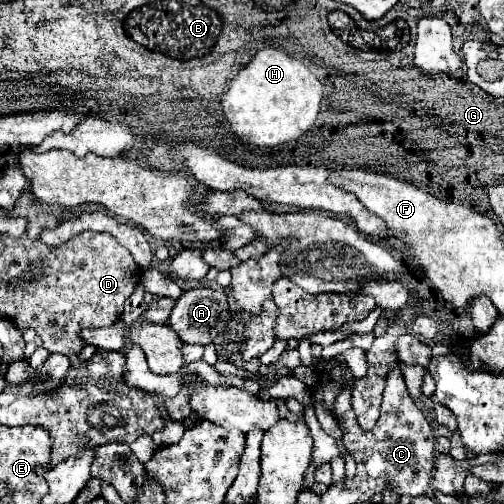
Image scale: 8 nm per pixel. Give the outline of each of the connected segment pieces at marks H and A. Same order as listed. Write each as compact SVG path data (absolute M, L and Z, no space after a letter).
M264 48L256 52L252 62L246 64L232 82L228 82L228 88L222 94L222 110L232 130L250 144L280 146L302 136L316 122L322 92L322 82L308 66L282 50Z
M192 288L182 292L170 314L170 326L186 344L210 344L230 320L230 308L224 288Z

